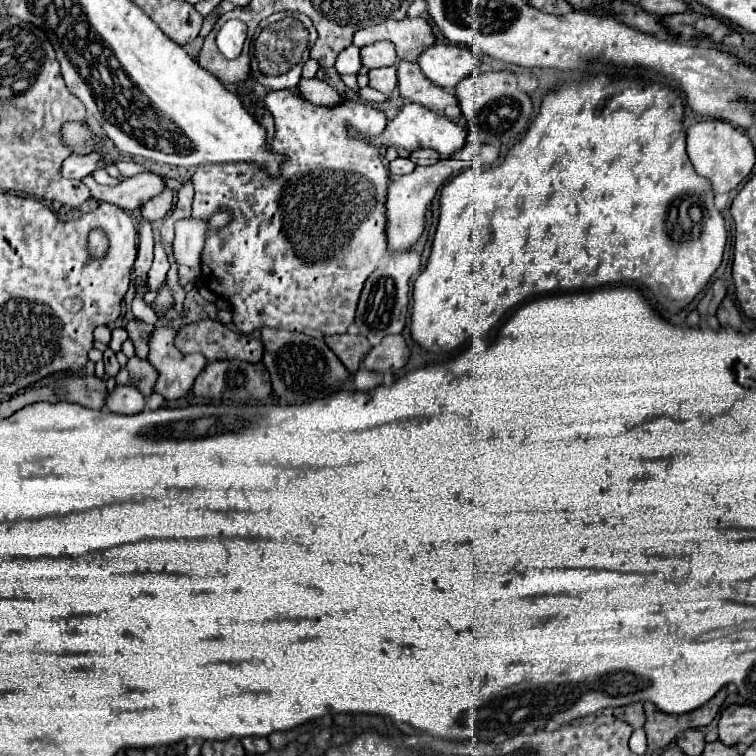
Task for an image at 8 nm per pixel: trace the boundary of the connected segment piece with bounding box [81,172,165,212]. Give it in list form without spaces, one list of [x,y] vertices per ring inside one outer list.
[[[143,172],[137,176],[125,178],[115,186],[101,186],[93,180],[93,176],[85,176],[81,182],[85,186],[89,186],[91,196],[95,200],[115,204],[115,206],[129,210],[129,212],[135,208],[141,208],[149,198],[161,194],[165,188],[163,180],[153,172]]]

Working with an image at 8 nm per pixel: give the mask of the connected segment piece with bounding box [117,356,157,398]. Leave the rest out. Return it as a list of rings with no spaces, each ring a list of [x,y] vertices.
[[[137,356],[129,358],[129,362],[117,374],[117,384],[127,384],[127,382],[133,384],[145,398],[153,392],[155,380],[157,380],[155,368],[151,368],[147,360],[141,360]]]

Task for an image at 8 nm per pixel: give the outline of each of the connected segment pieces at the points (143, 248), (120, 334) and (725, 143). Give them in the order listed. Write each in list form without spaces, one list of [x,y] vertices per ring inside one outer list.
[[[141,218],[139,220],[139,254],[135,260],[135,284],[147,282],[147,272],[153,262],[153,232],[151,222]]]
[[[113,328],[113,336],[111,336],[111,342],[109,342],[109,348],[113,352],[119,352],[121,350],[121,344],[127,340],[127,332],[125,328]]]
[[[705,120],[705,122],[697,122],[695,126],[689,126],[687,152],[689,152],[691,164],[695,166],[695,172],[709,178],[717,194],[735,190],[751,174],[755,166],[755,148],[751,140],[741,130],[733,128],[729,122]]]

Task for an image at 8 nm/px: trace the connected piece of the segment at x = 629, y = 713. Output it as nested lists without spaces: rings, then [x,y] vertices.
[[[641,702],[639,704],[629,704],[627,708],[615,708],[613,714],[633,728],[641,728],[645,724],[645,712],[643,712]]]

